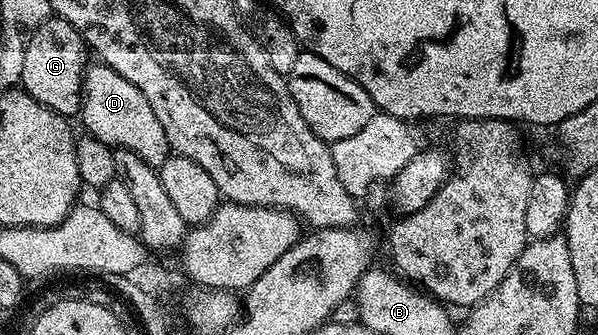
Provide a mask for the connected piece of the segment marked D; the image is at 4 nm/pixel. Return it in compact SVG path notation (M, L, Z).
M94 63L87 68L86 78L82 80L82 108L80 118L86 124L85 132L91 137L100 139L100 143L109 145L114 149L127 149L144 159L144 163L155 167L164 163L164 159L171 156L172 150L168 143L168 135L164 135L164 127L160 127L160 119L152 112L152 106L148 104L148 99L124 79L124 75L116 75L112 67L101 63Z

